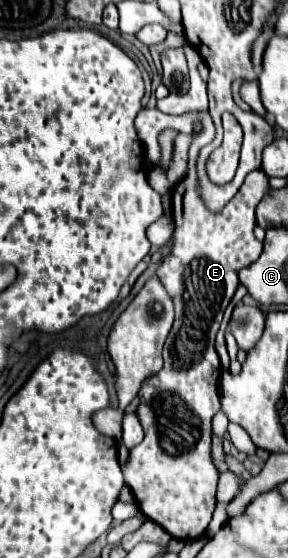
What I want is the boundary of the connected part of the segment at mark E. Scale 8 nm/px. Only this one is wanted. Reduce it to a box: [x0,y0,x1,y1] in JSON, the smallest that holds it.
[121,109,269,541]

